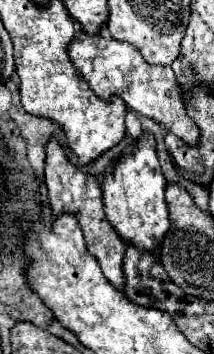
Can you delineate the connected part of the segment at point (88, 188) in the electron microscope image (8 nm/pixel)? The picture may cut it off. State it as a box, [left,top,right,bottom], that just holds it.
[46,137,124,291]

